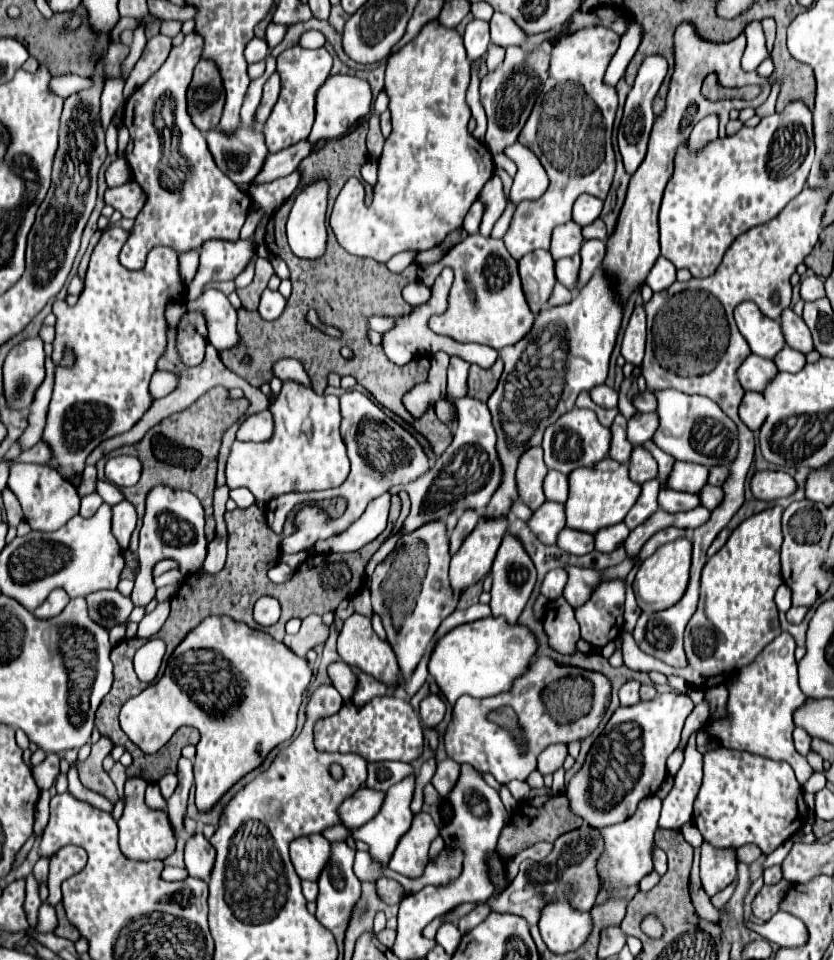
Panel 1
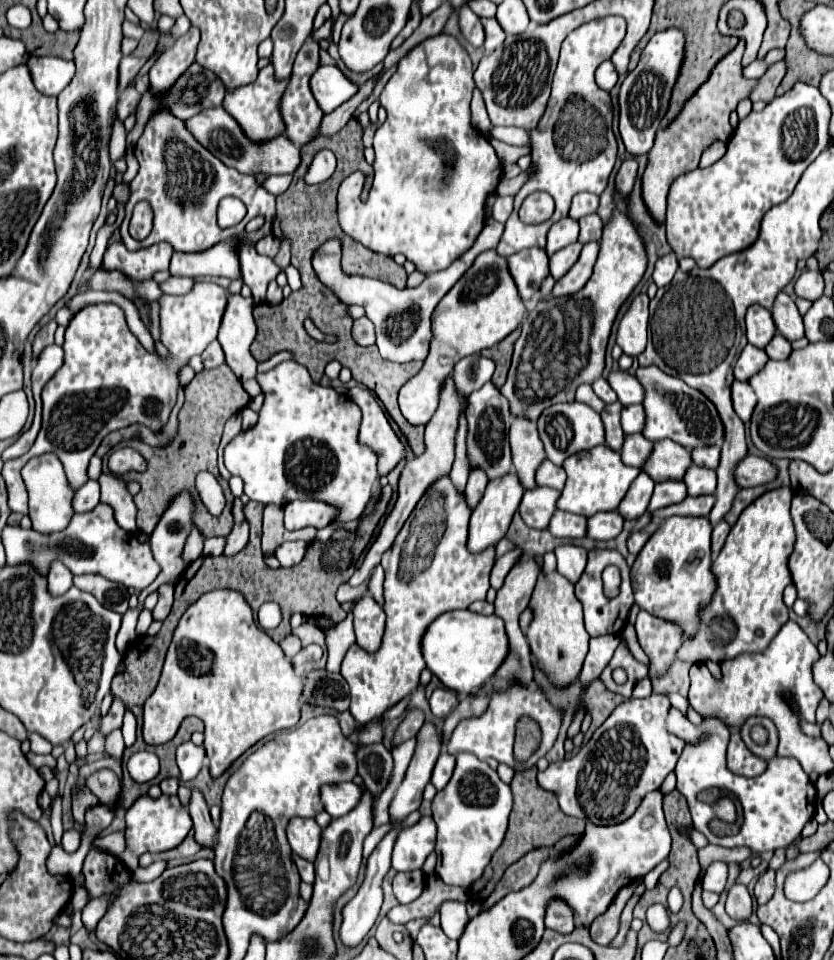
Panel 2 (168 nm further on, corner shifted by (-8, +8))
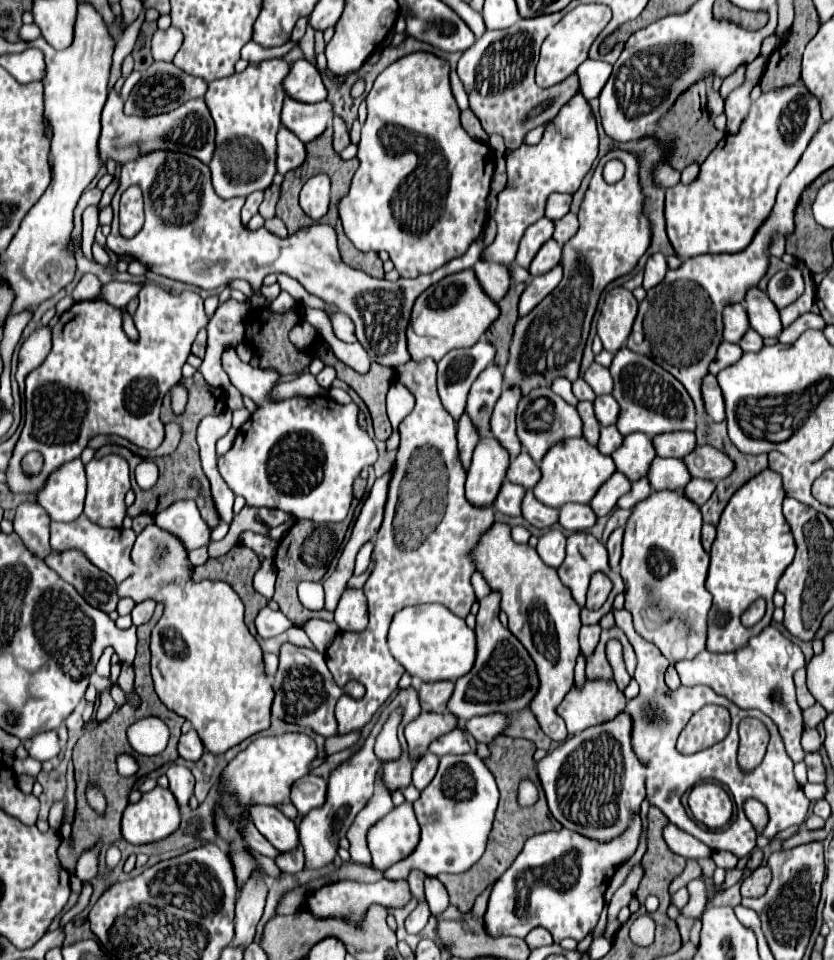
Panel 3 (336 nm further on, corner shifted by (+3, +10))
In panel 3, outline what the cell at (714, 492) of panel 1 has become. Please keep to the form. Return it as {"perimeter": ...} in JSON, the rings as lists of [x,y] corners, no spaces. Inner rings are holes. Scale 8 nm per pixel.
{"perimeter":[[[654,458],[646,476],[652,490],[678,490],[690,482],[688,470],[678,458]]]}

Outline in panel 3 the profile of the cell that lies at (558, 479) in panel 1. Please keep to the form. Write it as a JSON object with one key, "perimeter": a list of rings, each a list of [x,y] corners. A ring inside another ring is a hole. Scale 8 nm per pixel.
{"perimeter":[[[524,448],[520,450],[520,454],[510,460],[510,466],[506,470],[506,478],[514,484],[520,484],[524,488],[534,488],[536,480],[540,478],[540,470],[534,464],[534,460],[528,456],[528,452],[524,452]]]}

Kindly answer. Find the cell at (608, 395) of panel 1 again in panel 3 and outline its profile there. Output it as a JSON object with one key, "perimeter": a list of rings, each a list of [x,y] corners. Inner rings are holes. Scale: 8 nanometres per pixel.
{"perimeter":[[[578,378],[578,380],[574,380],[572,382],[572,392],[574,392],[574,396],[578,398],[578,400],[594,400],[596,398],[596,394],[592,392],[592,388],[582,380],[582,378]]]}

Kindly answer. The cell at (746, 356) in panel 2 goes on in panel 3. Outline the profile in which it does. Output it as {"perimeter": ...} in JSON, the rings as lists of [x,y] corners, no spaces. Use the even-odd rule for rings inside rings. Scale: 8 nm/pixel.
{"perimeter":[[[720,342],[718,352],[716,352],[716,360],[710,366],[710,374],[720,372],[720,368],[734,364],[734,360],[738,360],[742,356],[742,350],[738,348],[738,344],[730,344],[730,342]]]}

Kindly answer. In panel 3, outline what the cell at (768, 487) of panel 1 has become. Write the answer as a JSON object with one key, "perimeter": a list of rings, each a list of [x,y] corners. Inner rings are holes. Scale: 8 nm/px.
{"perimeter":[[[708,444],[696,446],[690,454],[682,458],[682,462],[686,464],[692,478],[706,478],[712,482],[726,478],[734,468],[732,460],[726,454]]]}

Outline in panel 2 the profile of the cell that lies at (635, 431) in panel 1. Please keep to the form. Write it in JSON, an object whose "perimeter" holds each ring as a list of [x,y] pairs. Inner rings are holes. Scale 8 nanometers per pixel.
{"perimeter":[[[641,404],[625,406],[621,412],[621,426],[623,426],[625,434],[641,432],[645,426],[645,408]]]}

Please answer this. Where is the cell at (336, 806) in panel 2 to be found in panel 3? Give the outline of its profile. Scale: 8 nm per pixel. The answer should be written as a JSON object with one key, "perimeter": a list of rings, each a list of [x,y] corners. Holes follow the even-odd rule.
{"perimeter":[[[304,776],[292,784],[290,800],[296,806],[296,810],[304,816],[312,808],[324,804],[324,792],[326,792],[326,780],[318,776]]]}

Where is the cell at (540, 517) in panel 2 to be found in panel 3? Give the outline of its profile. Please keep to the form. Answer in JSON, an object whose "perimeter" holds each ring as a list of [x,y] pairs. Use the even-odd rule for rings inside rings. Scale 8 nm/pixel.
{"perimeter":[[[508,480],[502,482],[500,486],[500,492],[494,500],[494,510],[502,512],[502,514],[508,514],[508,516],[518,516],[520,514],[520,496],[524,496],[524,488],[520,488],[518,484],[512,484]]]}

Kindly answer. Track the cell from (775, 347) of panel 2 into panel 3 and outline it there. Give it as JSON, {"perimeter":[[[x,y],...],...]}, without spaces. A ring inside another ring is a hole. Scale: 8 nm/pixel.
{"perimeter":[[[748,328],[746,334],[744,334],[742,340],[740,340],[740,348],[742,348],[744,352],[758,352],[758,350],[762,348],[762,336],[760,336],[756,330]]]}

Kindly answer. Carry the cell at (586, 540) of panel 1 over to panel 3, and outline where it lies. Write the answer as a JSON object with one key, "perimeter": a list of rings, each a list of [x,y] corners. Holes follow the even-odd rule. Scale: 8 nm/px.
{"perimeter":[[[528,490],[522,498],[522,516],[536,528],[550,528],[556,524],[556,516],[558,510],[550,508],[542,502],[538,502],[532,494],[532,490]]]}

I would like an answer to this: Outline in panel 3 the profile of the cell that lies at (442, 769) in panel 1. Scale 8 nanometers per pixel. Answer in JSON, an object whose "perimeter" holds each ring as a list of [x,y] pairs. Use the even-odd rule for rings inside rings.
{"perimeter":[[[426,752],[418,760],[418,764],[414,766],[414,772],[412,772],[412,784],[418,790],[424,790],[432,782],[432,776],[436,774],[436,764],[438,764],[438,756],[432,756],[430,752]]]}

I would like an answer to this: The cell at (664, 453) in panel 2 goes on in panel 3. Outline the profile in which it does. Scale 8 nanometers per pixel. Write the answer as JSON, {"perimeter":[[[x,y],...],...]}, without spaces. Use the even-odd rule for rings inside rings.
{"perimeter":[[[632,432],[624,436],[622,444],[614,450],[612,460],[616,470],[622,472],[628,480],[640,480],[648,472],[648,464],[654,460],[652,440],[642,432]]]}

